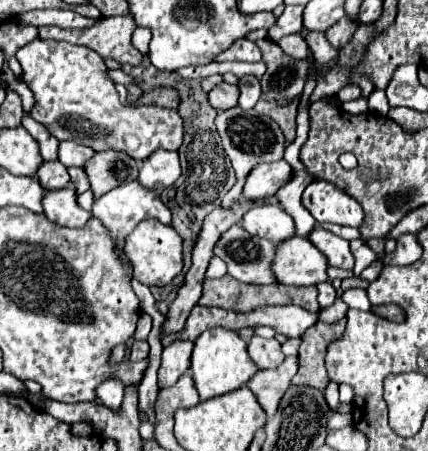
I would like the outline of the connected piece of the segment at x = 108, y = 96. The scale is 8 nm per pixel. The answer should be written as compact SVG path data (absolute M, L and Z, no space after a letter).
M35 38L17 50L23 82L31 88L35 104L33 120L41 122L55 138L85 144L97 152L119 150L135 160L149 158L157 148L179 150L183 142L183 120L177 108L123 104L115 82L107 76L105 60L85 46Z

